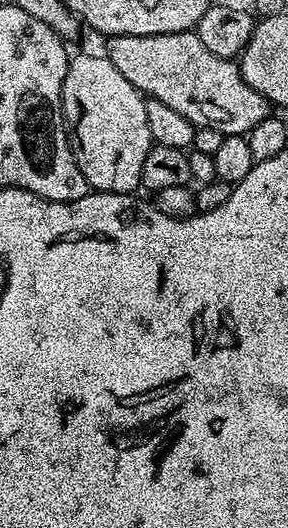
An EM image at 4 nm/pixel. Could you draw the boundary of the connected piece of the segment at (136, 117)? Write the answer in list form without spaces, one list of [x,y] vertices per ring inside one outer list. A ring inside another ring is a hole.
[[[82,53],[79,57],[69,58],[62,84],[62,118],[66,120],[66,132],[76,167],[80,167],[91,190],[99,193],[134,193],[141,186],[144,158],[148,156],[152,144],[146,101],[143,94],[134,89],[132,83],[116,71],[116,67],[112,67],[109,57]]]

